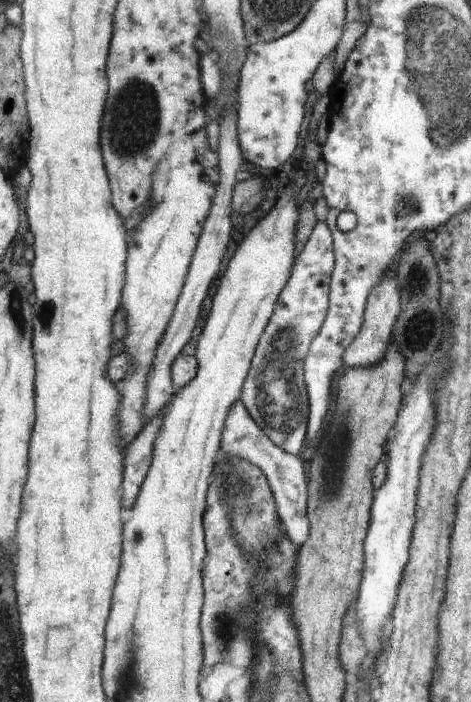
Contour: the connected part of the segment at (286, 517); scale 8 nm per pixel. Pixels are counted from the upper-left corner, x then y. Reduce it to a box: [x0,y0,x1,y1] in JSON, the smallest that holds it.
[220,398,310,546]

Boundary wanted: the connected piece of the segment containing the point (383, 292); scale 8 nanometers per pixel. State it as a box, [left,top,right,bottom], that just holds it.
[342,271,402,368]

